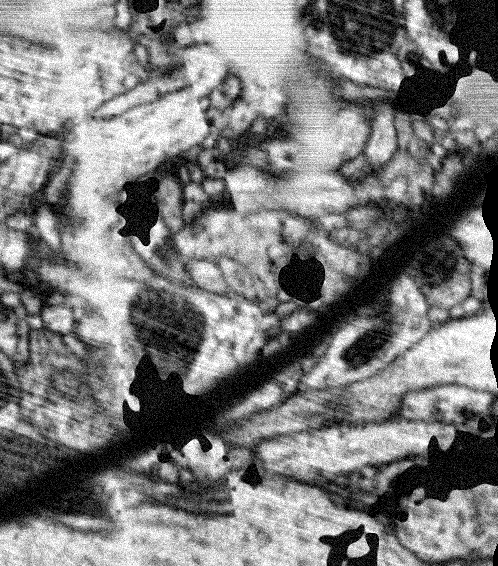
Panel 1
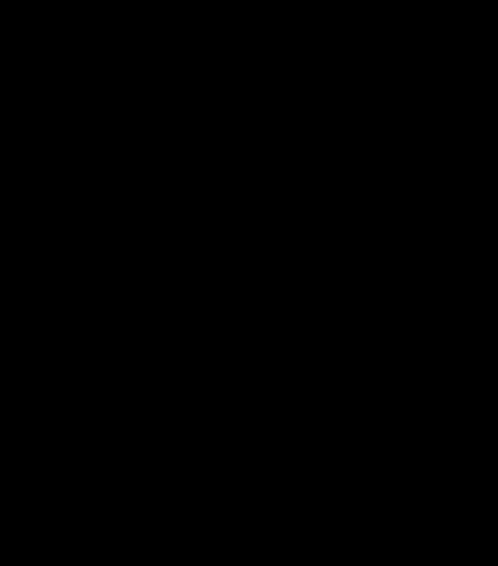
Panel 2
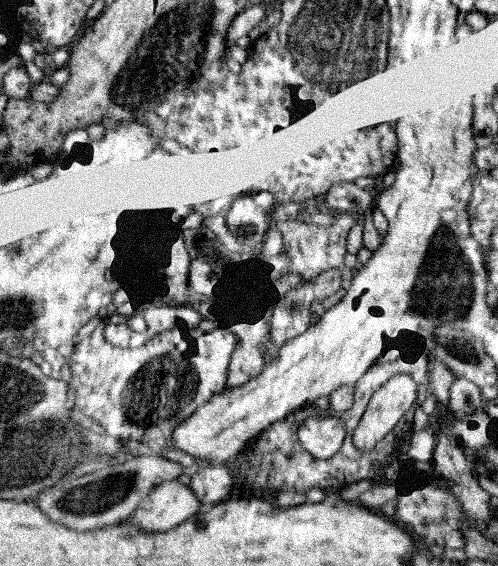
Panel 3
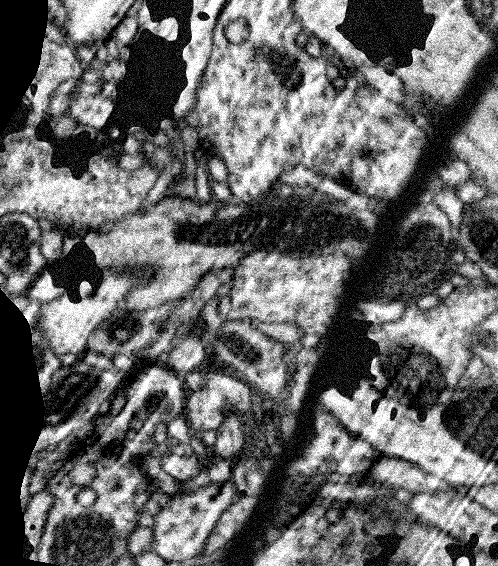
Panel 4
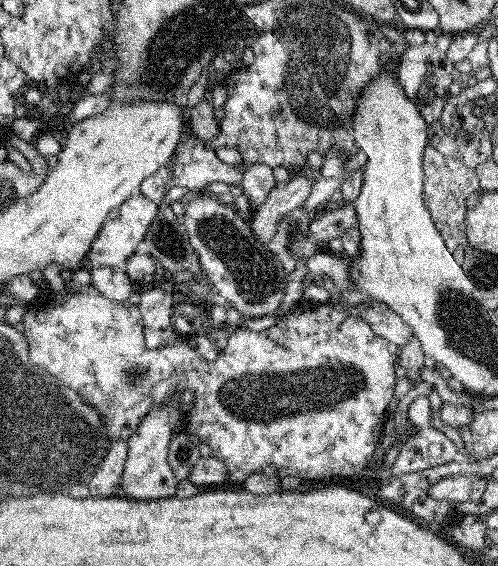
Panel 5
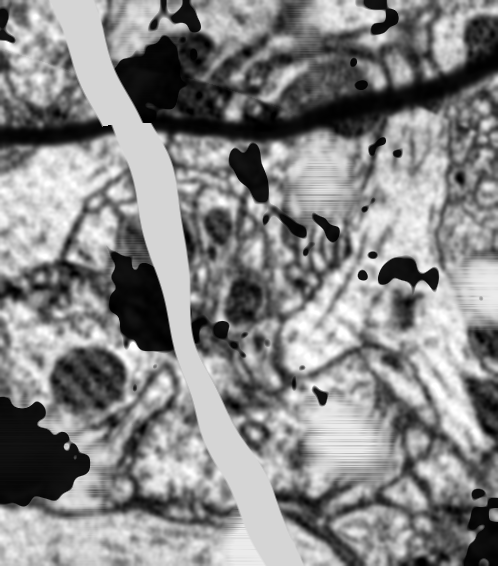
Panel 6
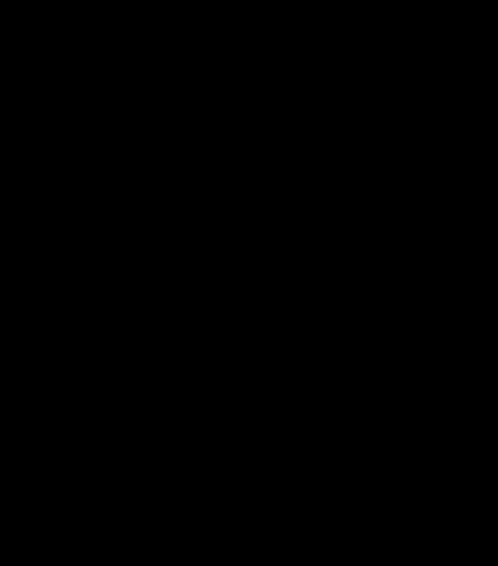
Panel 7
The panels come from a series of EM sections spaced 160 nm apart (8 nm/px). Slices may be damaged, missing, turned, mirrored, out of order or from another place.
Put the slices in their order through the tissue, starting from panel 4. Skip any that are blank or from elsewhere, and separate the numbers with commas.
4, 3, 6, 5, 1

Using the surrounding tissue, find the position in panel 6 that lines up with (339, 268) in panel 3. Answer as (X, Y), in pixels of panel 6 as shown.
(296, 284)

